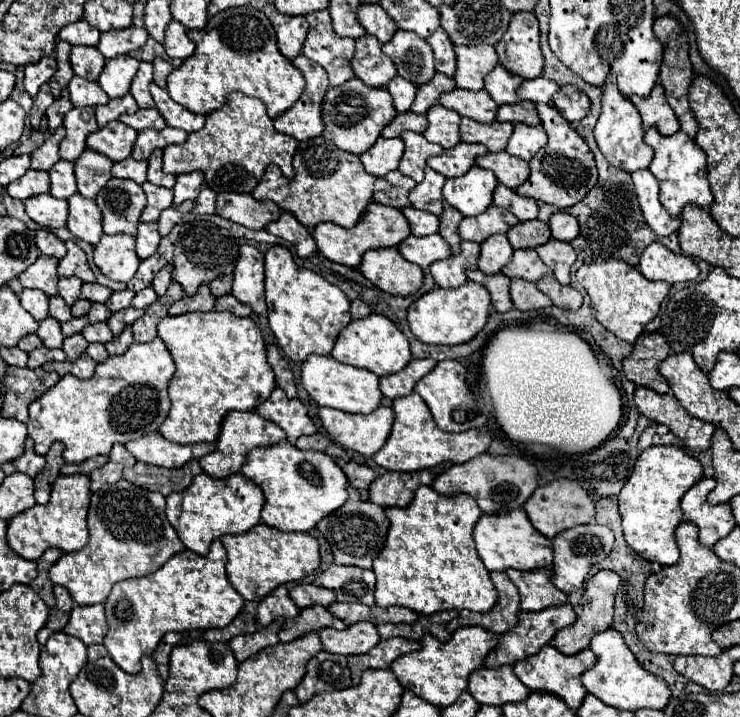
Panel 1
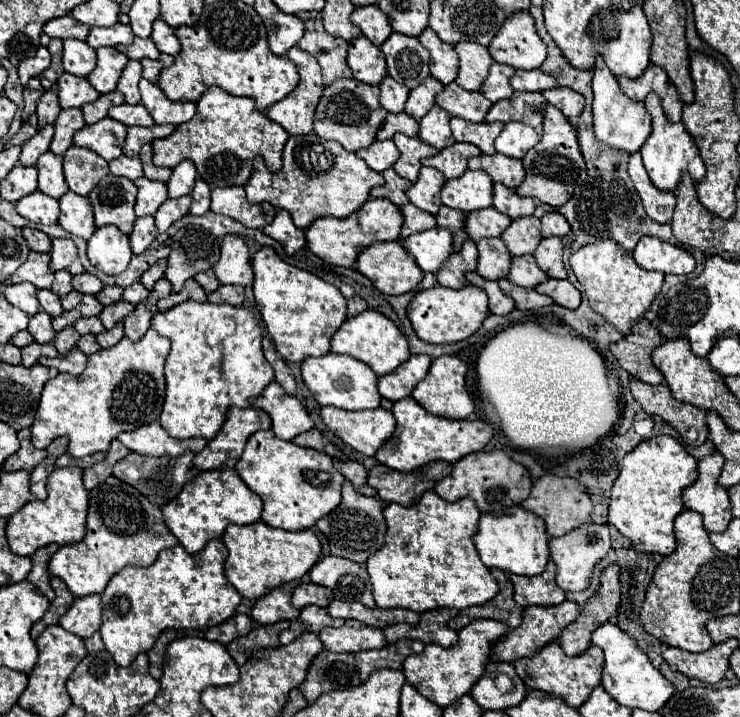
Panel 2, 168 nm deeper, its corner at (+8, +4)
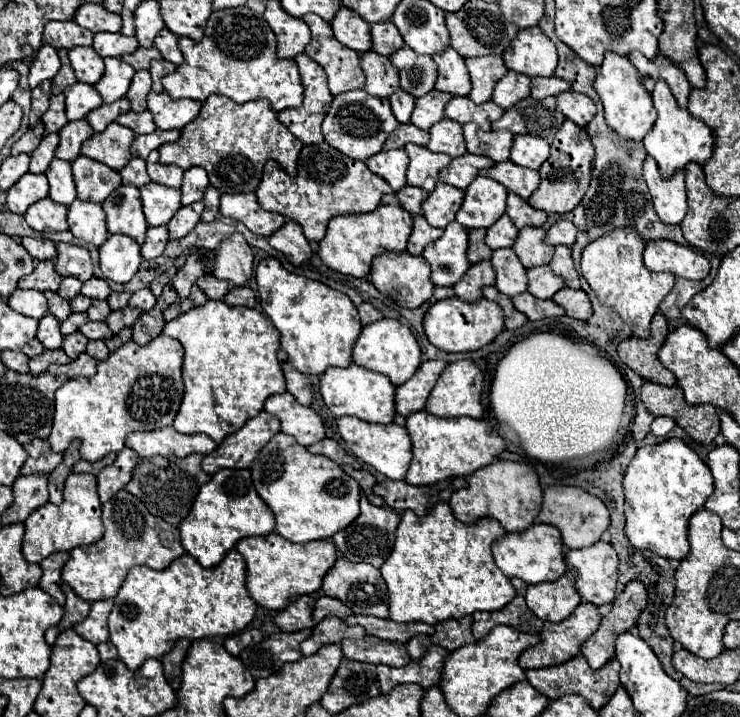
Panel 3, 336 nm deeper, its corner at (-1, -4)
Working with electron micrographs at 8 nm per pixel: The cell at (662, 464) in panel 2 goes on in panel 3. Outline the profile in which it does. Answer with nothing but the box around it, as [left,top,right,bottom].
[624,438,714,560]

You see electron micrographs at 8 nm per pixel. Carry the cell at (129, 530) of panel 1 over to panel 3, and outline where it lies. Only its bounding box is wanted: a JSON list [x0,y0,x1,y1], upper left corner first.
[62,490,184,602]

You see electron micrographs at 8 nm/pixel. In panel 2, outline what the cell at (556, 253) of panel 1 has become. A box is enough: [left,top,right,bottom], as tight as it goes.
[535,236,567,280]

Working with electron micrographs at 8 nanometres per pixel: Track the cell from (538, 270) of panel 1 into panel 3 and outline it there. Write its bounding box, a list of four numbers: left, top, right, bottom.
[528,266,564,300]

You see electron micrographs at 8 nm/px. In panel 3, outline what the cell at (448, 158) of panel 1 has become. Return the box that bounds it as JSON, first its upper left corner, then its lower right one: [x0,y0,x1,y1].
[440,154,494,190]

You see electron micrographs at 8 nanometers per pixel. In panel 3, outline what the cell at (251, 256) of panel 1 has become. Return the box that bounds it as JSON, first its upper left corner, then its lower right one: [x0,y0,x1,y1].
[212,234,254,286]

